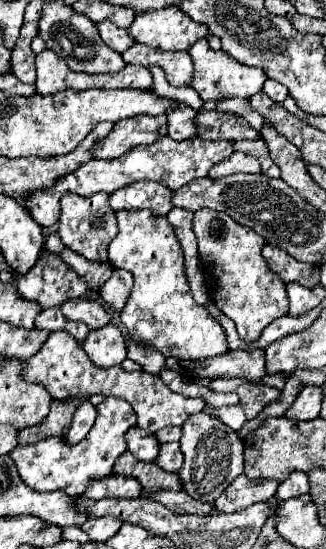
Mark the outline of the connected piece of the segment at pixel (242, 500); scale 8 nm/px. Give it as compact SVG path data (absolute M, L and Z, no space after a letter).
M241 474L237 480L229 484L229 488L215 500L215 508L219 512L237 512L257 502L267 502L277 492L275 480L249 480Z

